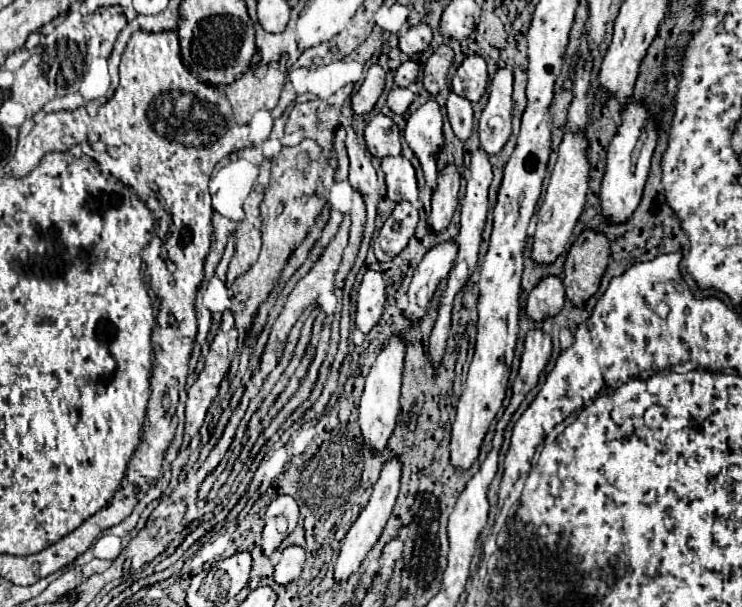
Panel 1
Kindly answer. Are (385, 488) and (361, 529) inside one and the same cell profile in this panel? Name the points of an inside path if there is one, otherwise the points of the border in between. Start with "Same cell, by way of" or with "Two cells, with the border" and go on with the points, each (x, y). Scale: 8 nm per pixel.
Same cell, by way of (375, 507)

